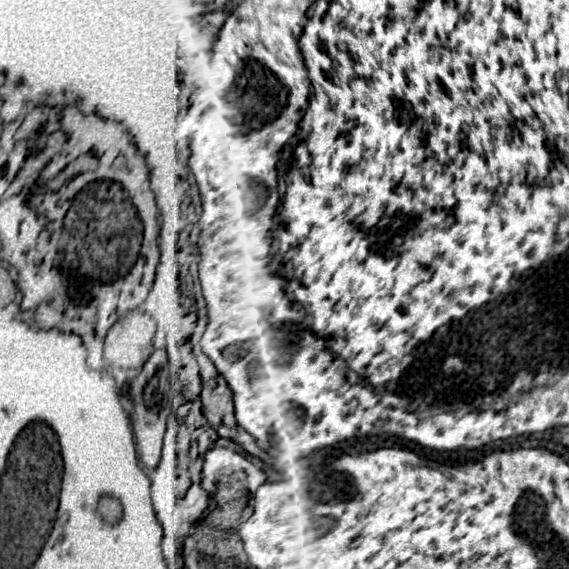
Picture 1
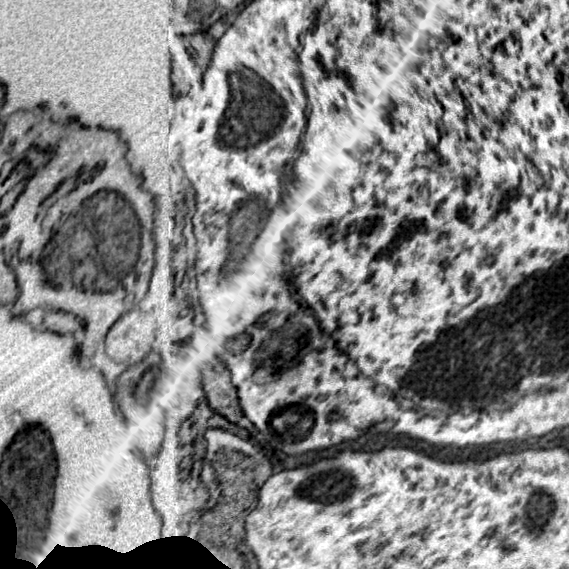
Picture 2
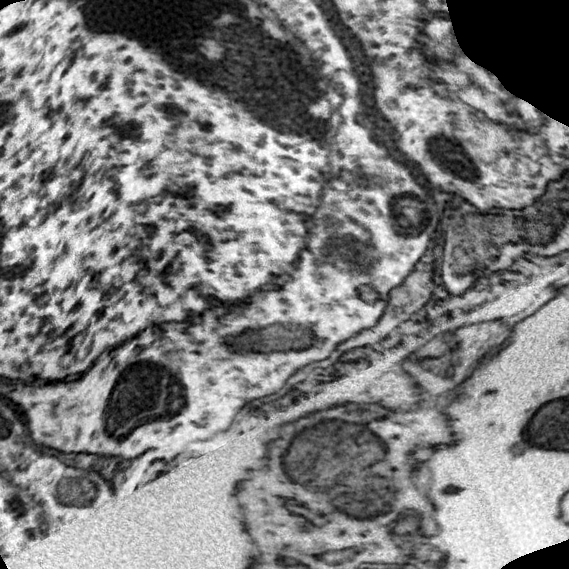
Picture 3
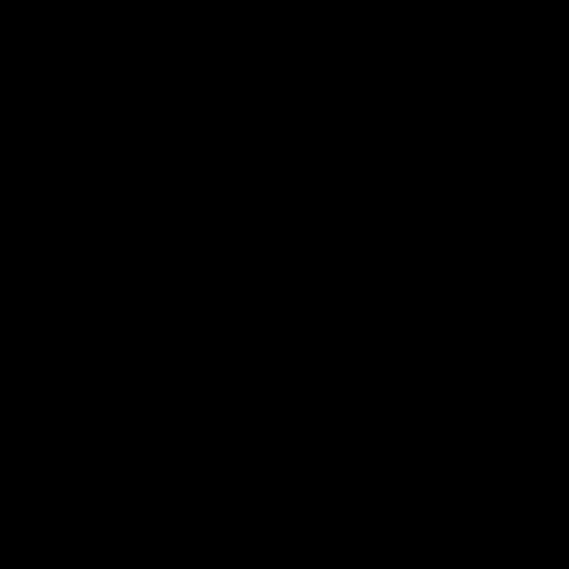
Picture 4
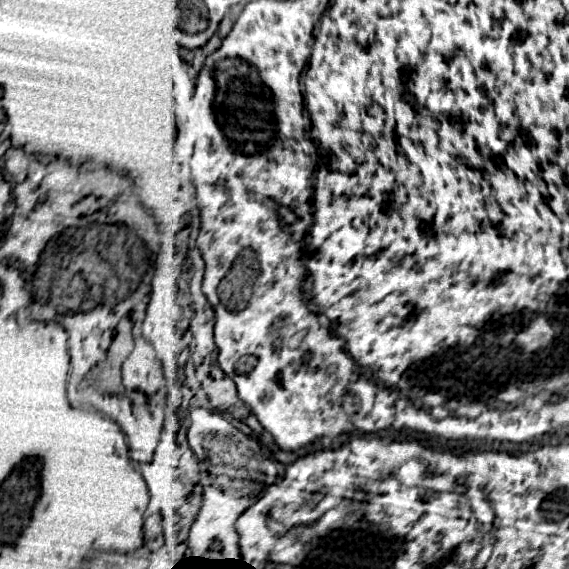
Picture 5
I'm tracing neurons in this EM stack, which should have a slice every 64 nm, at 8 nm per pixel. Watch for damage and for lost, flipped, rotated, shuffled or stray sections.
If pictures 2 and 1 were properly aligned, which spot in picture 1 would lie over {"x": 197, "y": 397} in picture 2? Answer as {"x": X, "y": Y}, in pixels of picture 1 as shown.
{"x": 196, "y": 409}

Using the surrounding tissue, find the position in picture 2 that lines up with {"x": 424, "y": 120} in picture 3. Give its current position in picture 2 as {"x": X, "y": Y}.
{"x": 368, "y": 480}

